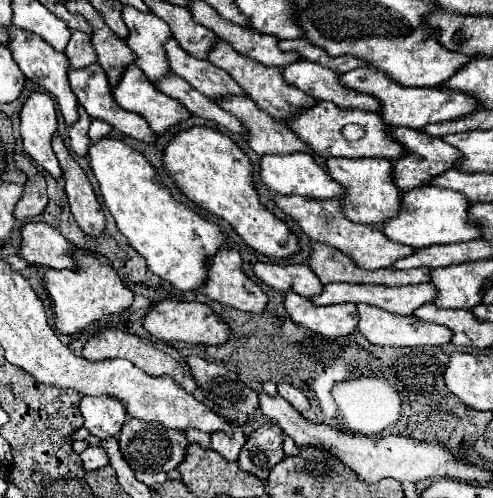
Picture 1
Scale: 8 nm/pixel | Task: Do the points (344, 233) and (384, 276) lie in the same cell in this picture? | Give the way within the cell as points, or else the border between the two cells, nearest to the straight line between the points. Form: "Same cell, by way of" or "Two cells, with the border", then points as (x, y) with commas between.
Two cells, with the border (312, 241), (321, 242), (339, 250), (342, 254), (349, 256), (356, 266), (364, 270), (379, 270), (380, 268), (391, 267)

